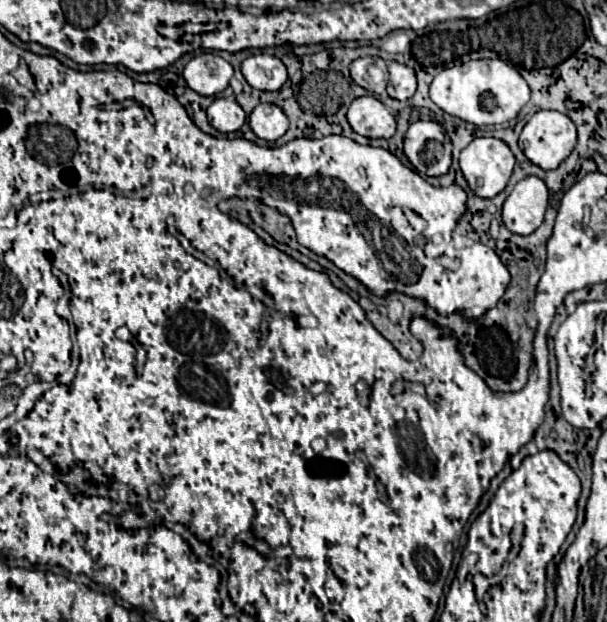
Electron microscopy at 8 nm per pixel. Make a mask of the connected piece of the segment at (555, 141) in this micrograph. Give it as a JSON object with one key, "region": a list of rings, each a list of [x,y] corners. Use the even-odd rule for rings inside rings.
{"region":[[[537,111],[519,135],[519,147],[541,169],[555,169],[577,143],[575,123],[559,111]]]}

